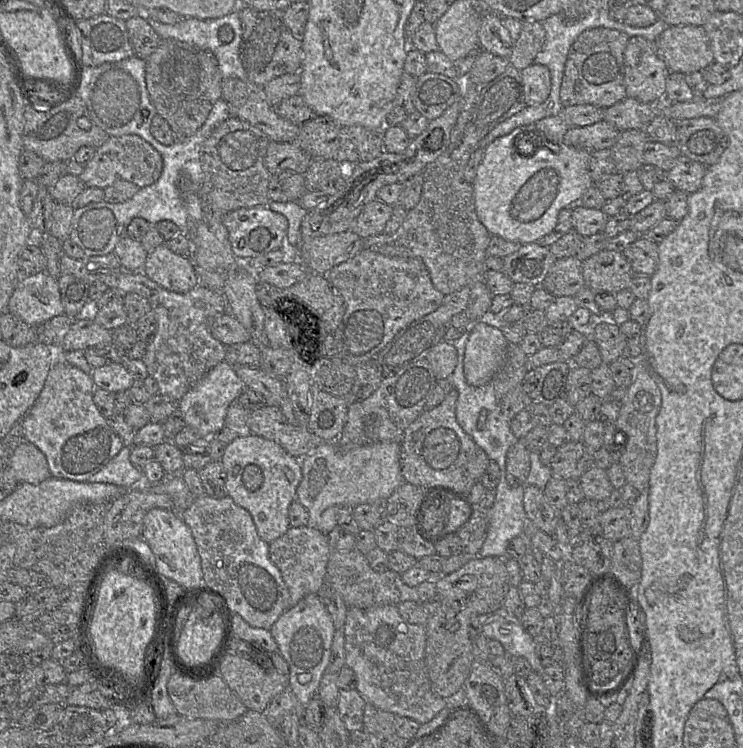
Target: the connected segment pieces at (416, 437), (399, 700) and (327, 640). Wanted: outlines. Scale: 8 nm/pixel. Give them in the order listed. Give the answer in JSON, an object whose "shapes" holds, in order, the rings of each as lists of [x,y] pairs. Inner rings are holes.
{"shapes":[[[[453,388],[438,406],[424,410],[406,429],[400,443],[400,466],[404,483],[419,486],[424,490],[435,485],[461,490],[473,487],[481,481],[490,459],[458,423],[458,397],[458,391]]],[[[397,605],[375,606],[367,609],[349,607],[344,625],[345,664],[356,675],[356,690],[366,703],[400,716],[411,718],[419,724],[432,720],[448,701],[438,696],[431,687],[425,664],[426,628],[404,620]]],[[[309,594],[295,606],[290,606],[270,628],[270,633],[277,643],[278,652],[289,666],[289,688],[301,706],[306,706],[317,693],[321,678],[326,672],[330,660],[335,630],[331,615],[318,594]]]]}

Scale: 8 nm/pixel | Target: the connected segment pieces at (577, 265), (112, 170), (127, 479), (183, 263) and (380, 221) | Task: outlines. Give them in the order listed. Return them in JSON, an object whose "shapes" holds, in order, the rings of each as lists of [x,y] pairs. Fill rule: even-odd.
{"shapes":[[[[576,256],[555,259],[541,286],[554,297],[575,297],[586,285],[582,261]]],[[[138,135],[112,136],[96,149],[94,155],[84,164],[84,170],[79,175],[84,187],[105,189],[116,181],[134,183],[139,188],[153,184],[160,176],[163,160],[148,142]]],[[[123,446],[103,468],[93,474],[90,483],[108,483],[121,487],[138,487],[143,483],[143,474],[130,460],[130,446]]],[[[165,243],[148,253],[142,272],[161,287],[177,293],[199,284],[192,258],[173,252]]],[[[375,199],[367,204],[357,217],[351,231],[360,236],[362,239],[370,236],[382,234],[386,223],[392,218],[392,206]]]]}

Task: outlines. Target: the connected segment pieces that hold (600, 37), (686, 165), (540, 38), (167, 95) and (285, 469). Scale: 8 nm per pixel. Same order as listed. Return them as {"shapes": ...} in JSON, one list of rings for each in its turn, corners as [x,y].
{"shapes":[[[[592,28],[582,32],[572,44],[560,88],[562,107],[593,105],[608,108],[626,95],[624,52],[629,36],[616,29]]],[[[678,155],[673,166],[667,171],[667,176],[676,190],[687,194],[698,191],[707,172],[707,167],[685,156]]],[[[523,21],[519,38],[513,44],[509,65],[522,71],[534,63],[546,39],[543,25],[538,21]]],[[[162,40],[146,61],[146,85],[157,114],[171,127],[175,139],[183,141],[204,124],[215,102],[222,98],[223,77],[209,51],[189,49],[180,42]]],[[[242,432],[227,444],[220,460],[227,495],[250,513],[258,535],[267,544],[284,535],[290,527],[289,507],[297,500],[296,492],[302,480],[300,460],[274,441],[250,432]]]]}

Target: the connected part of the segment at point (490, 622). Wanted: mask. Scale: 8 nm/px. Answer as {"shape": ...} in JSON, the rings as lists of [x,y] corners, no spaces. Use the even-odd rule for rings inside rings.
{"shape":[[[504,607],[497,609],[485,615],[478,615],[481,632],[489,640],[499,641],[505,649],[505,652],[510,657],[523,657],[530,663],[533,672],[540,673],[542,671],[542,664],[539,660],[534,646],[534,639],[523,628],[520,618],[514,616]]]}

